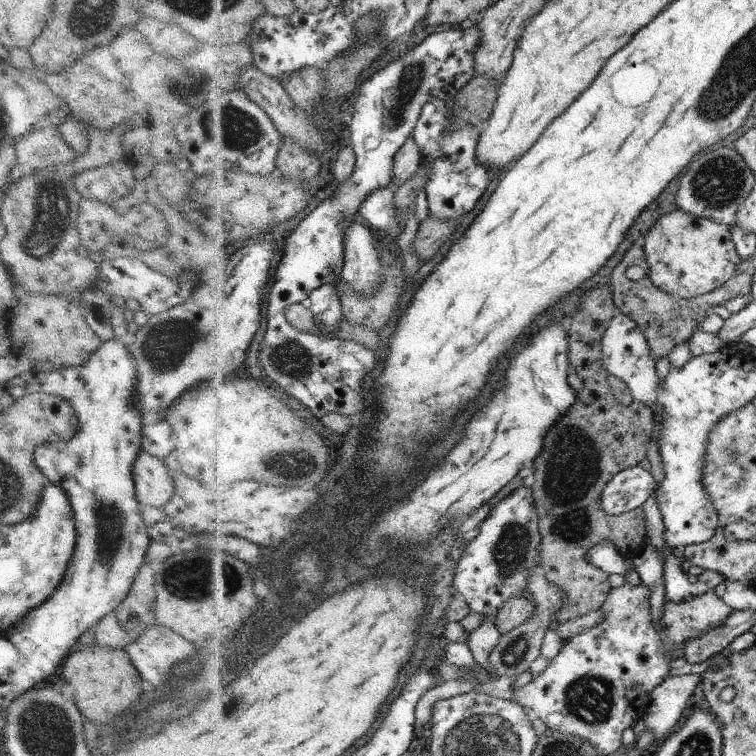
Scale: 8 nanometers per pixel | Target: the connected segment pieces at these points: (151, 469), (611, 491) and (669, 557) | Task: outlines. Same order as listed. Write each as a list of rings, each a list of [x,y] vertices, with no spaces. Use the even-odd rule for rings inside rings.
[[[141,451],[134,461],[132,476],[140,506],[160,508],[173,498],[174,483],[161,458]]]
[[[638,465],[621,470],[606,484],[598,504],[606,515],[620,515],[643,506],[654,494],[657,480]]]
[[[664,540],[664,590],[666,600],[670,602],[686,602],[696,594],[707,592],[710,588],[705,582],[690,583],[687,573],[682,568],[683,558],[680,552],[670,548]]]

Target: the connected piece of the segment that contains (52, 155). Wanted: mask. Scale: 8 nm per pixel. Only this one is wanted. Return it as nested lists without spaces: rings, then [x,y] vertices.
[[[59,127],[29,132],[16,144],[16,158],[24,169],[42,171],[46,166],[64,166],[77,158],[64,142]]]

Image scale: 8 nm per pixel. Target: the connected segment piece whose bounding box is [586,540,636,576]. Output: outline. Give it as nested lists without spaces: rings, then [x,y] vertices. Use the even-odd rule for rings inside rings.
[[[602,540],[596,546],[592,546],[586,554],[586,560],[603,570],[608,575],[635,572],[632,559],[623,557],[616,546],[610,540]]]

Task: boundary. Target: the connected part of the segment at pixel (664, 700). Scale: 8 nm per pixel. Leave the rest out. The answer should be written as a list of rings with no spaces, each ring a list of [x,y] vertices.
[[[674,674],[652,691],[648,712],[643,720],[646,728],[654,734],[654,749],[670,736],[690,696],[702,680],[704,674]]]

